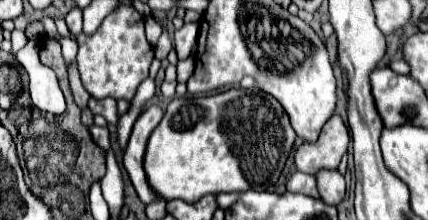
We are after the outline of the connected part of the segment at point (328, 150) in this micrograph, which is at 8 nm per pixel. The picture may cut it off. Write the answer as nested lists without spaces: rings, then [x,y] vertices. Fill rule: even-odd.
[[[333,116],[319,134],[315,144],[301,144],[295,152],[295,166],[299,172],[315,174],[319,168],[337,170],[343,154],[349,148],[349,130],[341,116]]]

